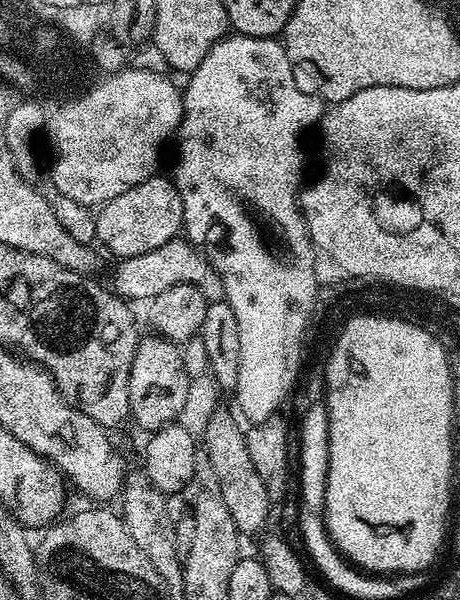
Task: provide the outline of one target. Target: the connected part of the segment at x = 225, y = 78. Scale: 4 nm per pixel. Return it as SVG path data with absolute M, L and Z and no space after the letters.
M241 34L227 35L225 40L216 42L212 50L200 62L197 68L190 73L188 86L182 92L182 127L181 135L186 135L179 146L178 165L174 168L172 179L178 188L182 199L182 223L184 225L185 239L191 244L200 246L201 251L214 264L214 268L222 275L222 281L226 287L225 301L232 306L232 314L236 314L236 323L240 325L240 374L236 376L236 386L232 390L232 396L238 399L238 408L249 419L251 425L256 423L282 400L283 393L289 388L294 379L294 371L298 365L298 342L303 332L303 323L310 319L306 316L309 312L310 302L313 299L314 268L311 267L310 235L306 229L306 219L302 217L300 207L300 189L303 187L302 171L306 168L306 148L302 145L302 139L310 127L321 121L324 104L317 95L305 92L298 88L299 77L296 69L290 63L286 53L285 43L268 36L244 36Z

